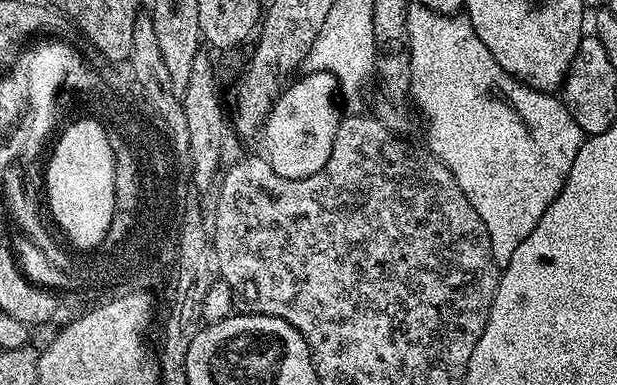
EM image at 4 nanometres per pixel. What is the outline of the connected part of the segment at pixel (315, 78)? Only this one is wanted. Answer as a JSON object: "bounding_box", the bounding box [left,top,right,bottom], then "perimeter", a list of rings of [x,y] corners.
{"bounding_box":[264,71,340,179],"perimeter":[[[306,71],[299,81],[293,81],[279,93],[266,116],[264,156],[276,175],[284,175],[284,179],[304,179],[316,175],[316,171],[328,163],[328,155],[332,155],[332,143],[340,120],[334,92],[339,92],[340,82],[330,73],[313,71]]]}

